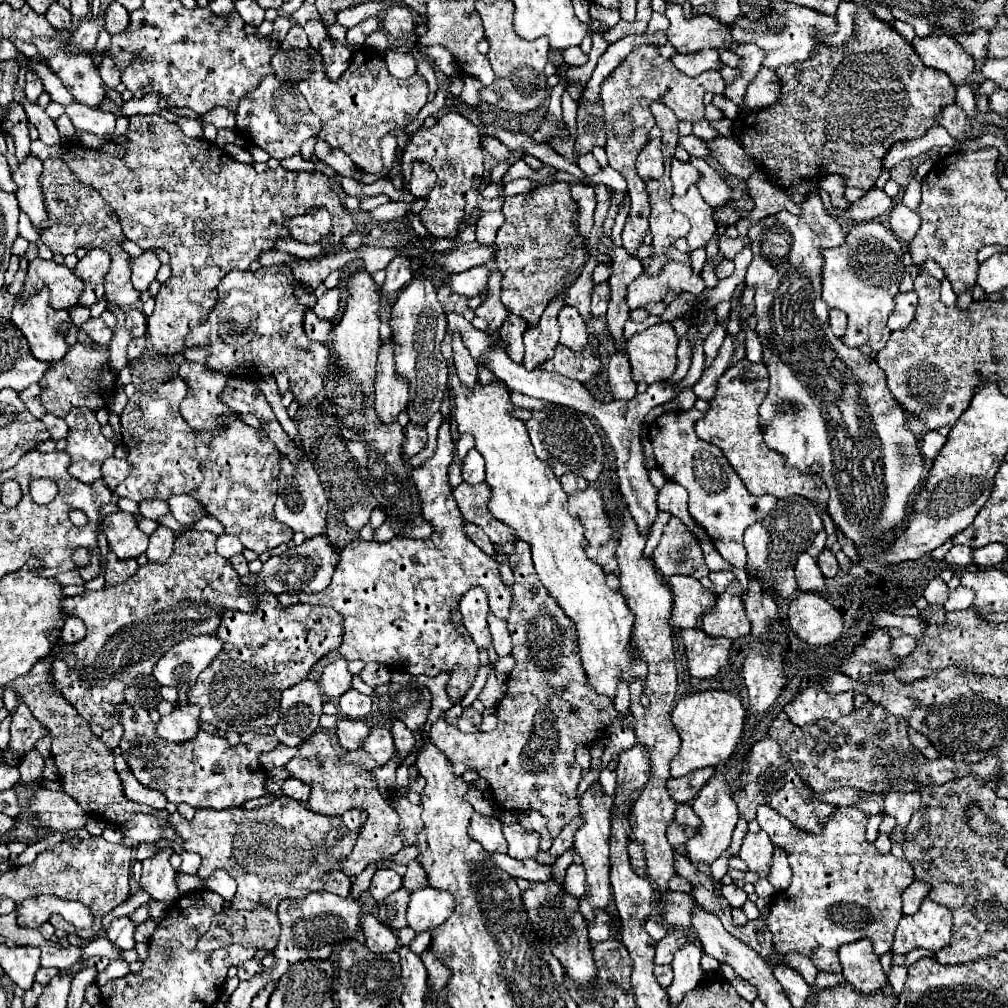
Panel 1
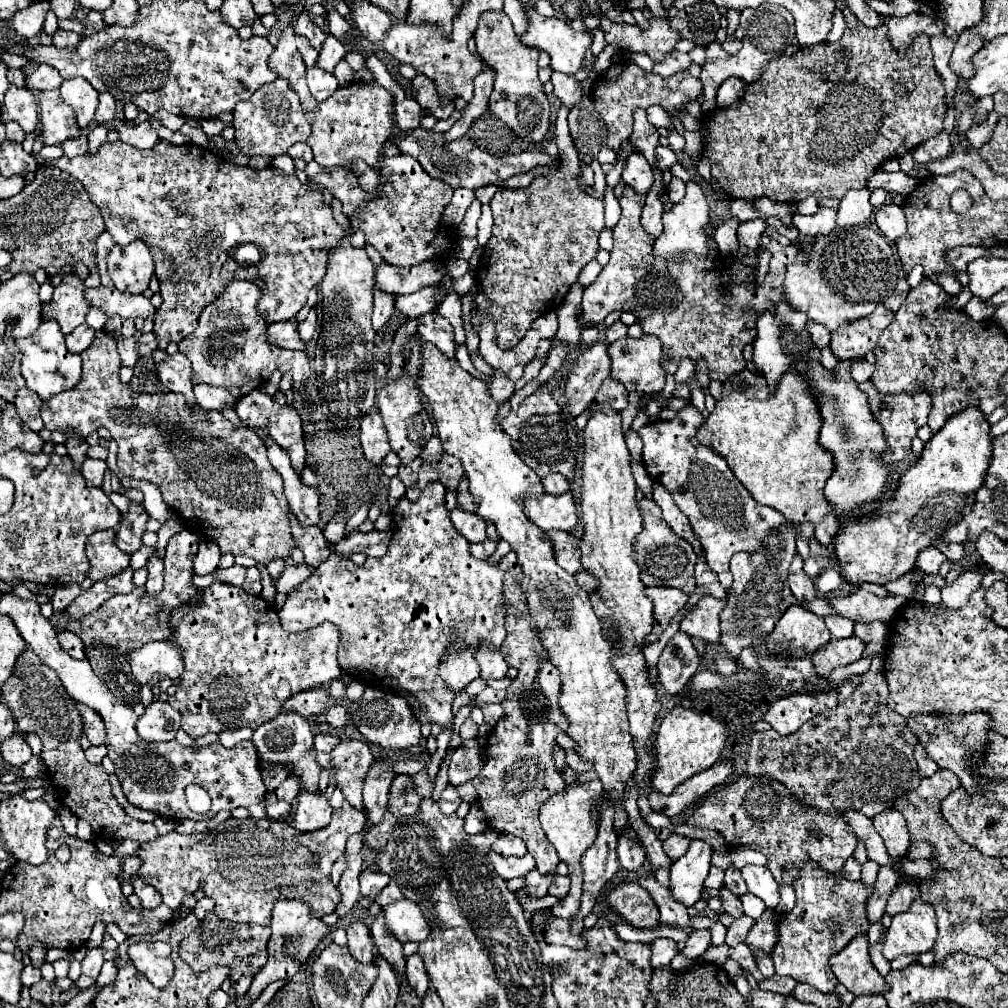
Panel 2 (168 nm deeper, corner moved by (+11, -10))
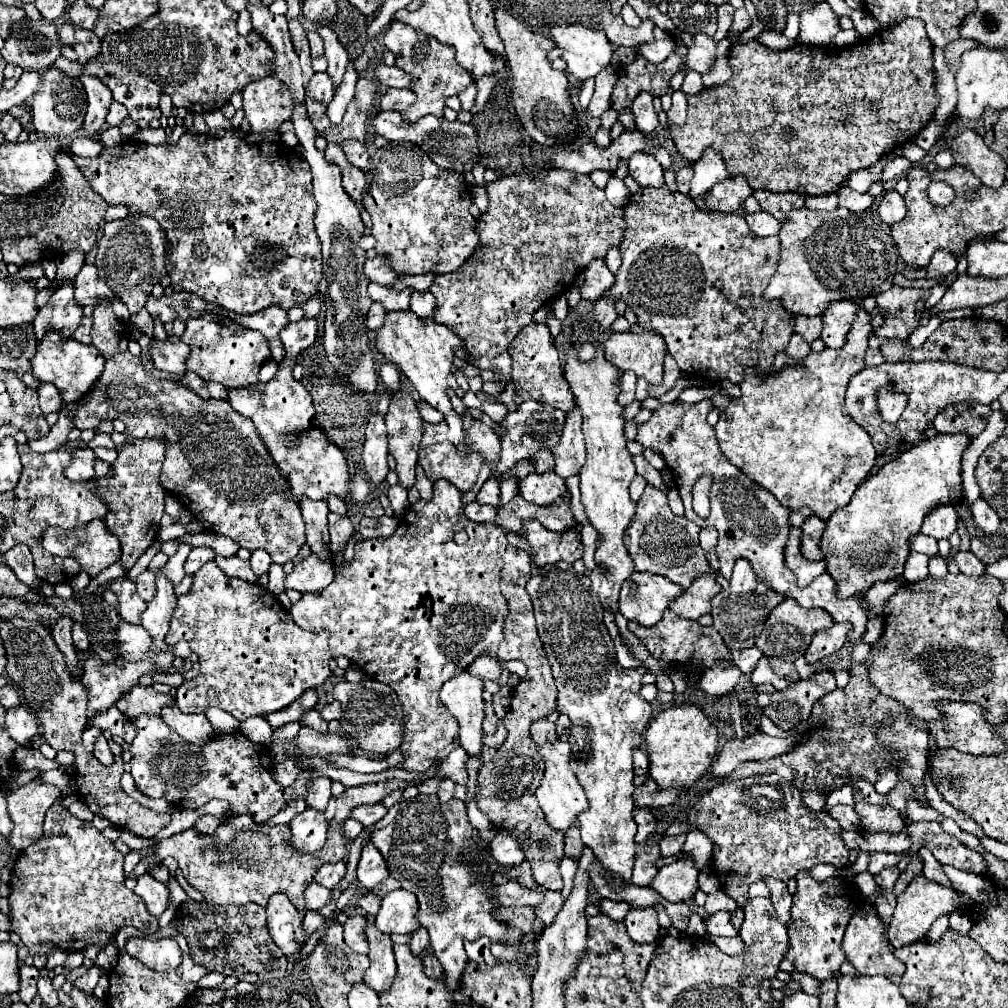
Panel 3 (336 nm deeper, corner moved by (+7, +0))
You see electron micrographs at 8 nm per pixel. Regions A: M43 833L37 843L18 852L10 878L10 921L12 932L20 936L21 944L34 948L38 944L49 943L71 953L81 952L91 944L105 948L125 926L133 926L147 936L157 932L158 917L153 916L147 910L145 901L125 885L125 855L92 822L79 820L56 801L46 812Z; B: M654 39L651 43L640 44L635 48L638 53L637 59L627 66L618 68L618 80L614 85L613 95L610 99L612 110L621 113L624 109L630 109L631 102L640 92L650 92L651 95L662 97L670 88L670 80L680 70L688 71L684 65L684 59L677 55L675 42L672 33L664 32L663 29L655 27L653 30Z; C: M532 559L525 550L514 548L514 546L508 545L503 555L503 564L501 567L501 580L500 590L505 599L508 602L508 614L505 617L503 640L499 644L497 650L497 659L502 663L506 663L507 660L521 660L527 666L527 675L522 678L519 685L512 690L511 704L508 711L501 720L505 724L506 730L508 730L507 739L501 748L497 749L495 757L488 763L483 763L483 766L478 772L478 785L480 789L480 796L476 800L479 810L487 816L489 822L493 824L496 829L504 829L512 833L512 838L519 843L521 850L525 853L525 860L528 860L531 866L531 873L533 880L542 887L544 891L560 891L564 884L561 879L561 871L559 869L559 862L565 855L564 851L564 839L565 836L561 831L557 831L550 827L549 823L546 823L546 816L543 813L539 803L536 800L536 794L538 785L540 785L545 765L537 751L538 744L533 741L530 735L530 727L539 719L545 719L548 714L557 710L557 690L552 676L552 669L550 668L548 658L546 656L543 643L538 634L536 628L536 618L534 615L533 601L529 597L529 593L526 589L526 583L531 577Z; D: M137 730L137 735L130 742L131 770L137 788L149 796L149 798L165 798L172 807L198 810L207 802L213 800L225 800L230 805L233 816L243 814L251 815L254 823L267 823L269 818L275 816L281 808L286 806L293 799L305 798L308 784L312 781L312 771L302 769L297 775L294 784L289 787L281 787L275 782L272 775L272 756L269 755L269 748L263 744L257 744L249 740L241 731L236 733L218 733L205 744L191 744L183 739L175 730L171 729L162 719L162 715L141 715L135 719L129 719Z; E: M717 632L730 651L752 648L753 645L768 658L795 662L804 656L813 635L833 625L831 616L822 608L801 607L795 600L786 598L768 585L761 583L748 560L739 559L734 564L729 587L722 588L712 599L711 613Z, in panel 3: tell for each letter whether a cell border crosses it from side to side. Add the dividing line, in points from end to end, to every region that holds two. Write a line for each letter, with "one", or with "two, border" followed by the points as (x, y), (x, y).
A: one
B: two, border (674, 53), (659, 63), (651, 63), (640, 54), (638, 55)
C: one
D: one
E: two, border (784, 597), (765, 617), (761, 630), (754, 639), (755, 644)

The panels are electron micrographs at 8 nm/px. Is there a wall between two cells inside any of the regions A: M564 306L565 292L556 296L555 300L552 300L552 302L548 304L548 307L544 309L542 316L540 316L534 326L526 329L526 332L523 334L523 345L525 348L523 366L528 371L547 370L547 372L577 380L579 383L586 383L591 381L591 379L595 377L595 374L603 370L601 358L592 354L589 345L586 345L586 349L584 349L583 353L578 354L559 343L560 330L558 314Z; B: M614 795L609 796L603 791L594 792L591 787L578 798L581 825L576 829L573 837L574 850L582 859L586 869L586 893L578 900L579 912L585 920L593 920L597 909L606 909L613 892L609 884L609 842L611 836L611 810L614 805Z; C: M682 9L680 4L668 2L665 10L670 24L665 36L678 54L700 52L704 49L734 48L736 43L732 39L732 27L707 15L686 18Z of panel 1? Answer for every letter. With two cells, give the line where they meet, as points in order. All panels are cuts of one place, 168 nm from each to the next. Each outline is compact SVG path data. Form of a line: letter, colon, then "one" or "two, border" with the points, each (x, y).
A: two, border (559, 343), (555, 346), (553, 355), (540, 367), (541, 369)
B: one
C: one

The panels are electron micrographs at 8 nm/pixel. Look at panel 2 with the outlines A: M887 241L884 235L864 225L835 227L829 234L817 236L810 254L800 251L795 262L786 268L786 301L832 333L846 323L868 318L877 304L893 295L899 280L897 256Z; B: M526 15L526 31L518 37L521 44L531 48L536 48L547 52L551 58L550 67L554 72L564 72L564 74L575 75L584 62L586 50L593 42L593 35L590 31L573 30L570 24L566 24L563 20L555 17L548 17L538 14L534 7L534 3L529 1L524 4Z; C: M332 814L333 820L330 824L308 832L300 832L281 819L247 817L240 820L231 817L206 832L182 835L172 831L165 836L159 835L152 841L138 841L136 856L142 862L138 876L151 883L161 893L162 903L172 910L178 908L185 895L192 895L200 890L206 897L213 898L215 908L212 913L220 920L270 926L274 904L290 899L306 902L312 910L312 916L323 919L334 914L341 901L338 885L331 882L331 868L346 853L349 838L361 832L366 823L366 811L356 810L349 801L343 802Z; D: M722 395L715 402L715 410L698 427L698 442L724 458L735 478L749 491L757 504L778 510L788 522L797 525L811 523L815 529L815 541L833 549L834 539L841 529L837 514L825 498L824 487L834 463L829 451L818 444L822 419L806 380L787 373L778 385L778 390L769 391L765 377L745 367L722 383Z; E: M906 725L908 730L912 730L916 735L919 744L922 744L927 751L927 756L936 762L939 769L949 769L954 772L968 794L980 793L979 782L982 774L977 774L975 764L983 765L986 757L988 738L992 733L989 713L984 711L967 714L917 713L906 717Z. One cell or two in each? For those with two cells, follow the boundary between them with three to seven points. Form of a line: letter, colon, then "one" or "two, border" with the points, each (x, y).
A: one
B: one
C: one
D: one
E: one

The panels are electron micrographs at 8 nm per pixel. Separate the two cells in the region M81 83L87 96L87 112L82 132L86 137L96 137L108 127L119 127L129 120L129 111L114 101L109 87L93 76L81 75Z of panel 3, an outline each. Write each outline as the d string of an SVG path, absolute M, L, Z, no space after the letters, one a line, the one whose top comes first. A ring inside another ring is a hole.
M81 75L81 83L87 96L87 112L82 132L86 137L96 137L106 128L106 116L114 101L109 87L93 76Z
M113 101L106 116L106 128L119 127L129 120L129 111L120 102Z

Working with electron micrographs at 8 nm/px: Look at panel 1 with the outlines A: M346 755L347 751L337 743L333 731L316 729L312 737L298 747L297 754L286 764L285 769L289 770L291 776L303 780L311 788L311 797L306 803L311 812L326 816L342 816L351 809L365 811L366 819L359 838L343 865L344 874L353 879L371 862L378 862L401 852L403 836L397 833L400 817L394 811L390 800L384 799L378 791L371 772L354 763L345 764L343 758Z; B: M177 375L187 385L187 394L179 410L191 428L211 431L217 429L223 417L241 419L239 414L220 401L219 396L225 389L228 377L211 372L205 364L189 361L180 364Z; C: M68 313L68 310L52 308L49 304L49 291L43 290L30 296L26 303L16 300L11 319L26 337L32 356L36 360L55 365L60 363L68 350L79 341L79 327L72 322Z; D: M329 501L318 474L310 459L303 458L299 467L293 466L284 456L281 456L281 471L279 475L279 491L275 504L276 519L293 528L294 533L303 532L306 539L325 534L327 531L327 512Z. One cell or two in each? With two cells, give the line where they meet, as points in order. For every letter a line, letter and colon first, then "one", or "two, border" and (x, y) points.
A: one
B: one
C: one
D: one

